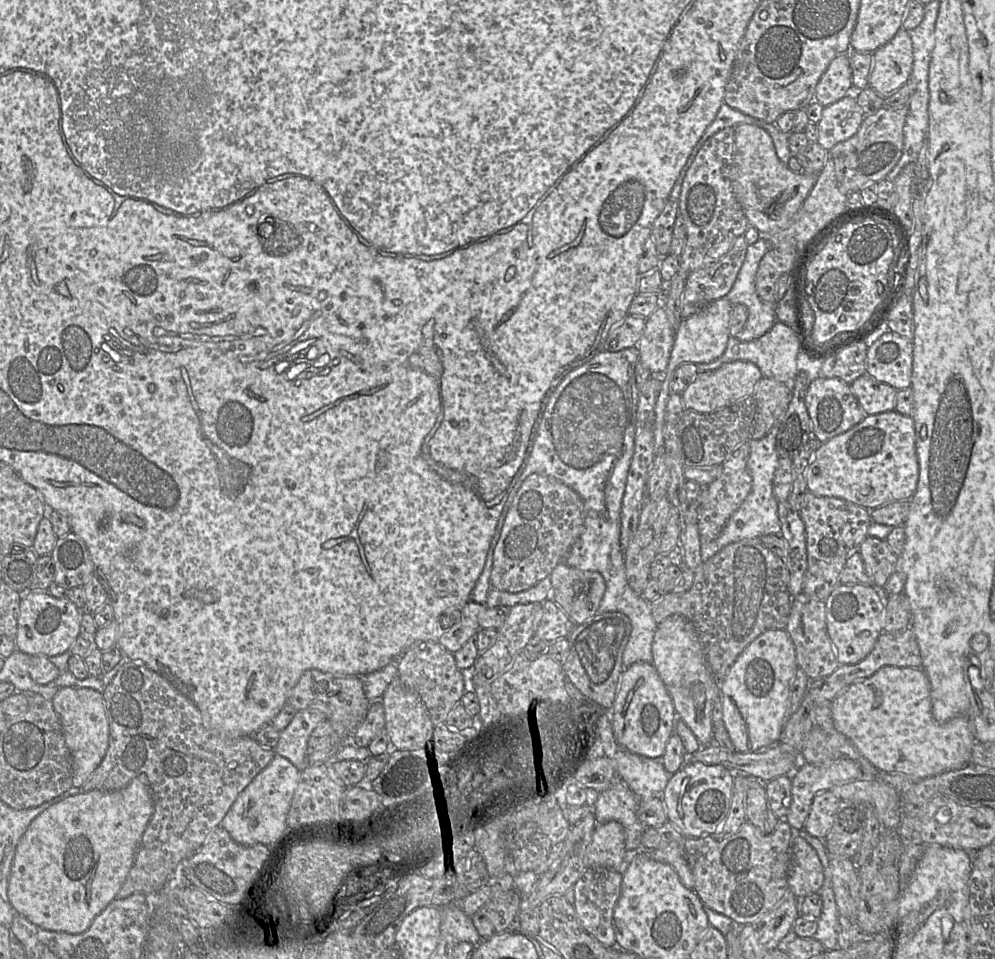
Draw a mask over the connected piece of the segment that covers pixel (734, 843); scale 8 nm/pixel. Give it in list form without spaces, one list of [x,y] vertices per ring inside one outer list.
[[[785,820],[776,822],[769,834],[762,834],[746,821],[736,833],[724,838],[685,837],[686,860],[694,878],[694,890],[703,905],[740,925],[755,922],[772,911],[791,894],[788,873],[793,838],[793,829]]]

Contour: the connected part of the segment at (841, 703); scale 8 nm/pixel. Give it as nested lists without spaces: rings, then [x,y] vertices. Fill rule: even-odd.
[[[884,666],[872,676],[852,684],[831,702],[832,719],[837,731],[845,735],[857,751],[880,773],[901,774],[919,781],[970,765],[976,740],[966,716],[938,722],[932,715],[931,688],[922,669]]]

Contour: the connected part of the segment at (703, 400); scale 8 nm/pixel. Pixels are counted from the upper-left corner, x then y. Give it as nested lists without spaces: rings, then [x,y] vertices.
[[[748,361],[729,362],[715,370],[699,372],[681,395],[684,408],[710,413],[731,406],[745,397],[752,396],[755,385],[762,378],[760,369]]]

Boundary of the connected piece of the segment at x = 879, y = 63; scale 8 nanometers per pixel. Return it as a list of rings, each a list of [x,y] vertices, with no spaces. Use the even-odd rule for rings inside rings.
[[[901,28],[885,45],[872,53],[872,65],[868,84],[874,92],[884,98],[908,83],[913,67],[913,48],[908,31]]]

